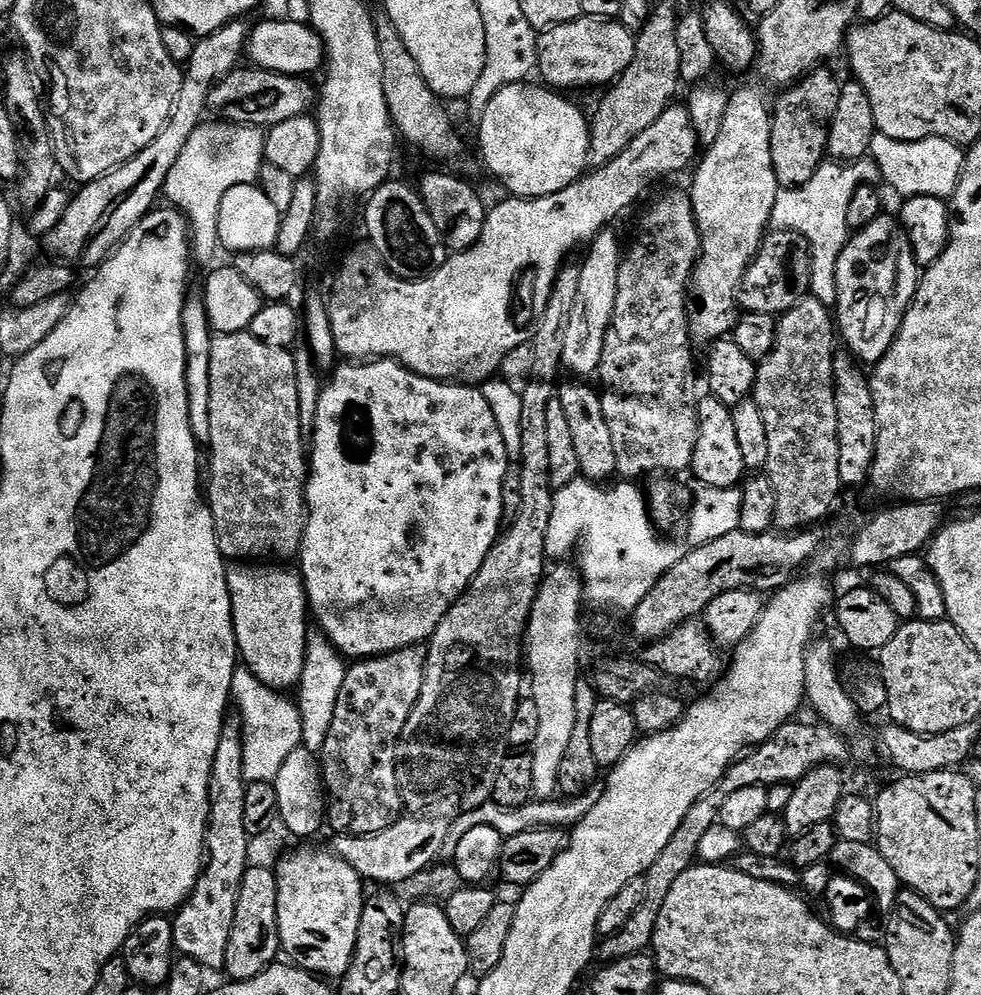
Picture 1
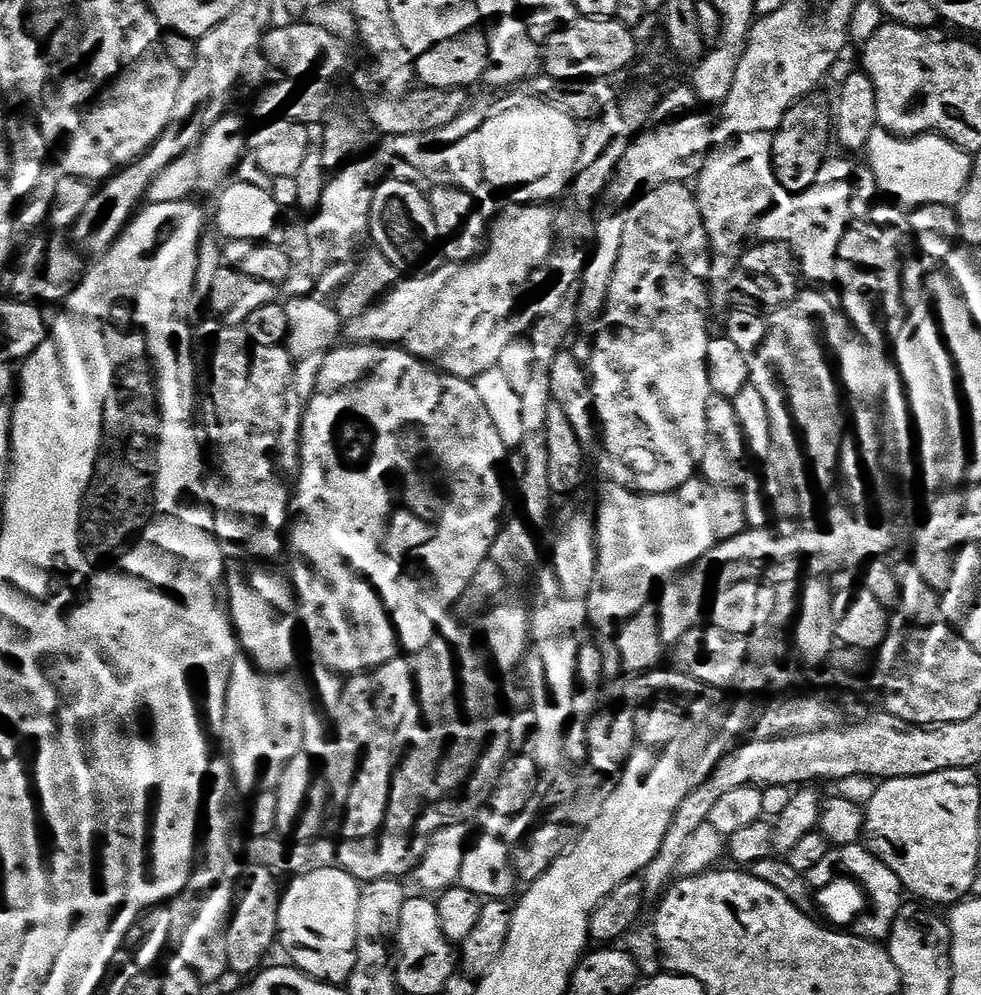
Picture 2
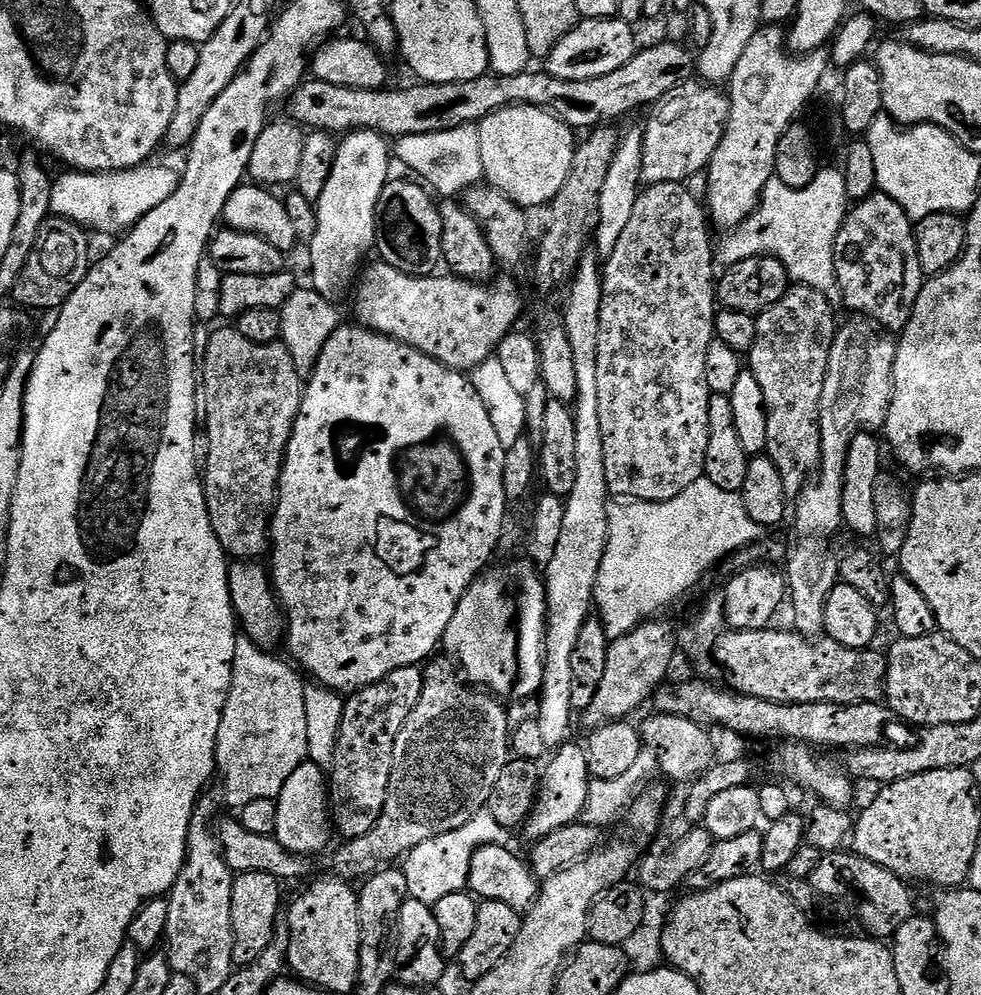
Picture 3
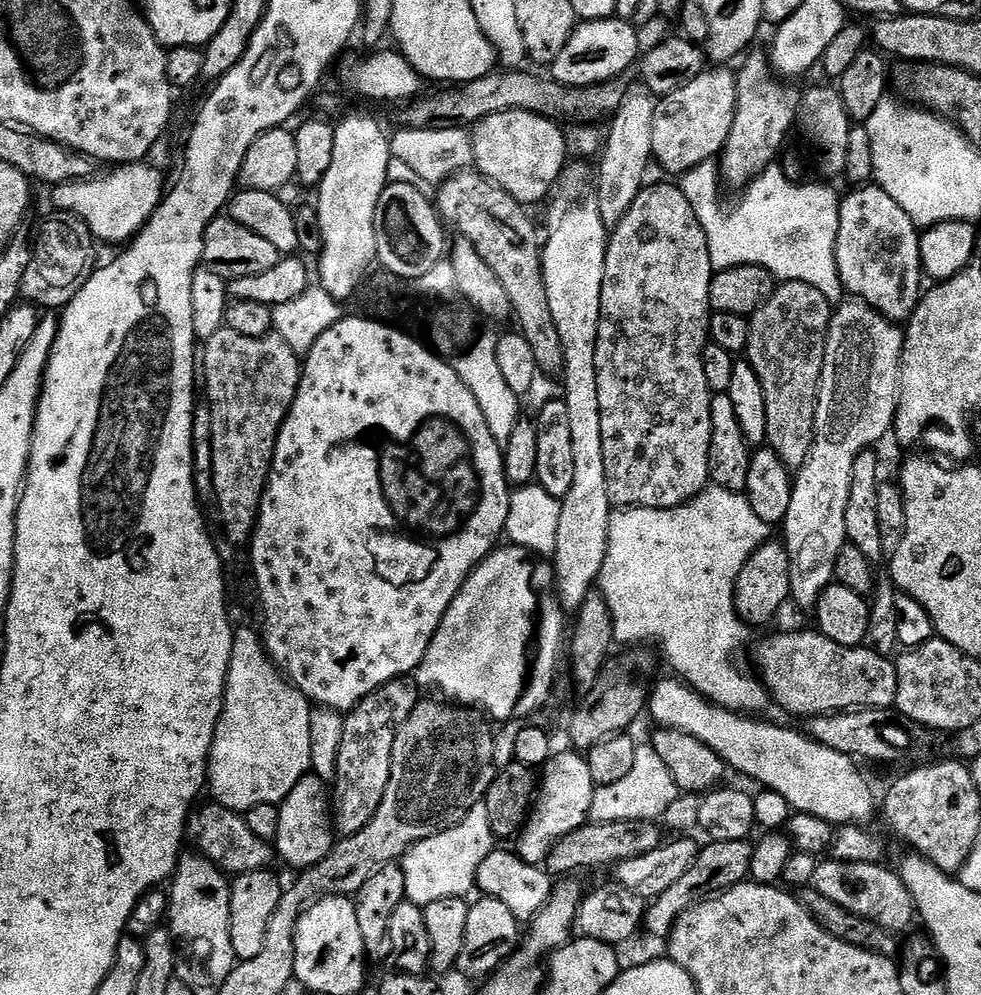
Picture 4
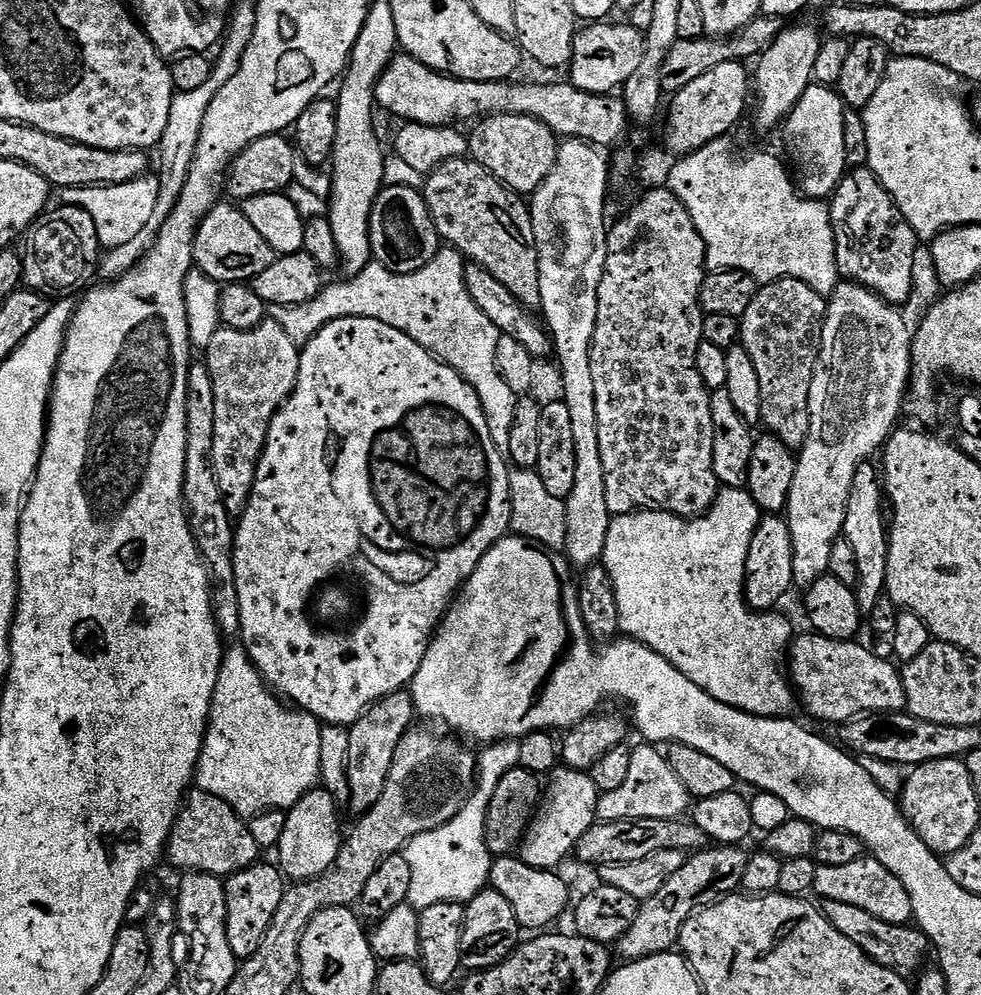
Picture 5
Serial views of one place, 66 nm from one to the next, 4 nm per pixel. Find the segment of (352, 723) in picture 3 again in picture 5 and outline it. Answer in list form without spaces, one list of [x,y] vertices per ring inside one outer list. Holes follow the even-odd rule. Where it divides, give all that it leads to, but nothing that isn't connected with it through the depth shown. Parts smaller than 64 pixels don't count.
[[[408,690],[392,692],[374,702],[356,721],[348,728],[350,738],[348,758],[348,785],[350,798],[347,802],[349,809],[353,808],[356,814],[368,812],[382,798],[382,790],[388,781],[390,766],[394,762],[394,750],[398,750],[398,742],[404,733],[413,727],[418,713],[412,693]]]

